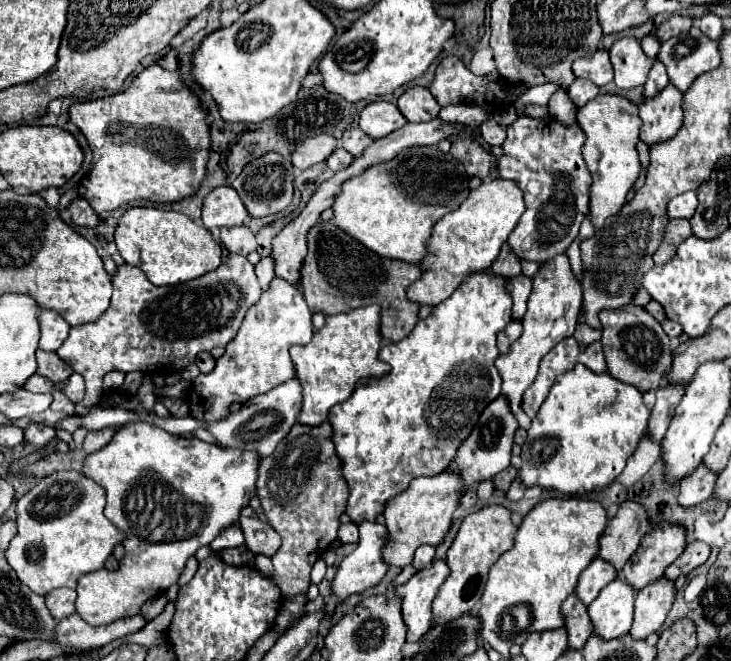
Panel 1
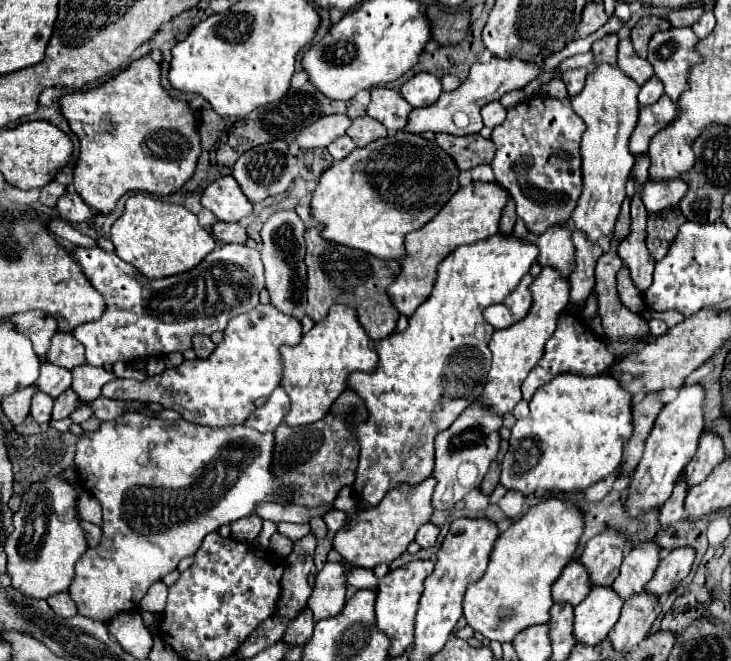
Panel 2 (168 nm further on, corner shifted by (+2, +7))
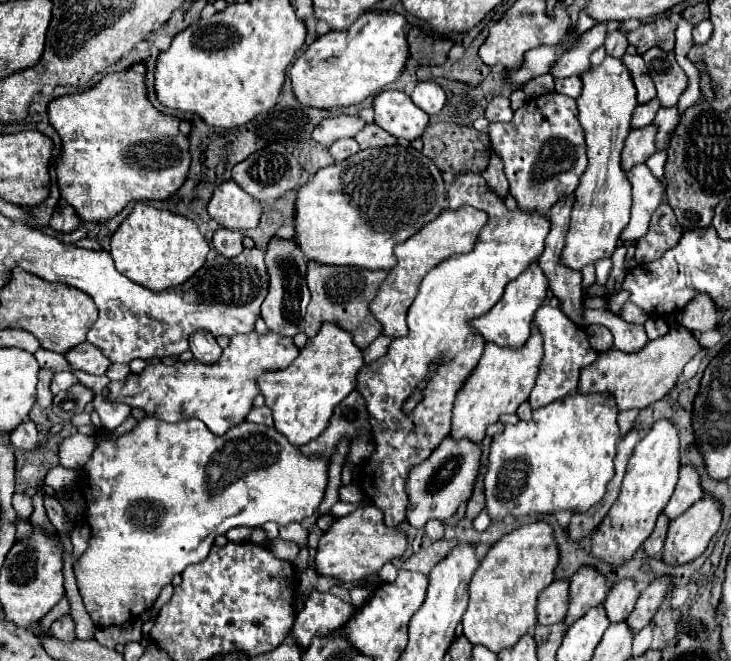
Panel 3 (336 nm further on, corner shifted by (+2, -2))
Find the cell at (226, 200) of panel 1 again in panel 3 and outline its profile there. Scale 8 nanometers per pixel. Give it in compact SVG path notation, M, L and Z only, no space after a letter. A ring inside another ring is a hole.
M228 180L214 188L214 196L208 204L208 214L224 228L250 230L260 222L262 204L244 192L234 180Z

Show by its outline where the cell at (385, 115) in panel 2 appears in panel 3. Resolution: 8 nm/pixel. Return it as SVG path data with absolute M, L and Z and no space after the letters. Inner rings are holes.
M384 90L374 100L374 122L396 138L416 140L428 126L428 114L420 110L410 96L398 90Z

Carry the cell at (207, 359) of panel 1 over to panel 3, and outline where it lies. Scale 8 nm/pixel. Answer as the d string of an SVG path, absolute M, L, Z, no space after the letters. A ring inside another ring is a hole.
M196 332L190 336L190 352L196 360L204 364L214 364L220 358L222 348L210 332Z

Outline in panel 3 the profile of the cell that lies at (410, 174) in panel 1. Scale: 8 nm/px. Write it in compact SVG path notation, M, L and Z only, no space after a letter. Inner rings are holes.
M400 142L396 146L386 146L386 148L368 148L368 150L360 150L354 156L350 156L344 162L326 166L322 170L318 170L304 186L298 188L298 198L294 202L294 240L298 244L298 248L304 252L304 256L308 260L314 260L318 264L330 264L330 266L358 266L358 268L368 268L368 270L390 270L396 264L396 256L394 256L394 246L400 242L406 242L412 234L416 234L420 228L424 228L428 222L432 222L436 216L440 216L440 212L444 210L446 204L446 184L440 176L440 170L432 164L432 160L428 160L422 152L414 150L408 142Z

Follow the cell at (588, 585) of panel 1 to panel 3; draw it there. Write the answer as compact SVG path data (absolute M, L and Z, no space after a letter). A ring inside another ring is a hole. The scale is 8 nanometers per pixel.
M554 580L544 592L538 596L536 604L536 614L538 614L538 624L556 624L562 622L564 612L568 604L568 582L566 580Z

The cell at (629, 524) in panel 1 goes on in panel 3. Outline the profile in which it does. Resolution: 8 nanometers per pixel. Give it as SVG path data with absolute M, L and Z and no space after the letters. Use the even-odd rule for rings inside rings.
M592 568L578 570L570 580L570 598L568 598L568 610L564 624L570 626L578 618L582 618L590 608L594 608L598 602L604 600L608 594L608 586L604 576L600 576Z

